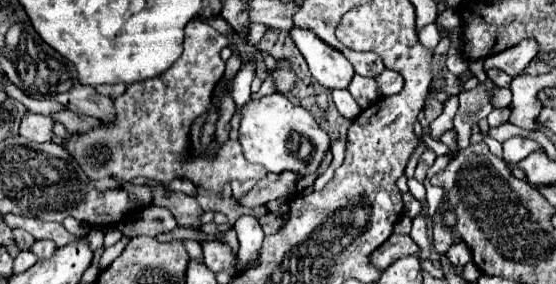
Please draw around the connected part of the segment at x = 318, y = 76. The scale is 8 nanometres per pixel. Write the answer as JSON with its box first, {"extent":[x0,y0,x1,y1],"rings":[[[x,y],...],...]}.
{"extent":[291,28,355,90],"rings":[[[293,28],[291,38],[297,44],[303,58],[307,60],[309,72],[321,86],[325,86],[327,90],[335,90],[335,88],[347,90],[349,88],[355,76],[355,70],[351,62],[339,50],[325,46],[325,42],[319,42],[319,38],[313,38],[309,30]]]}

